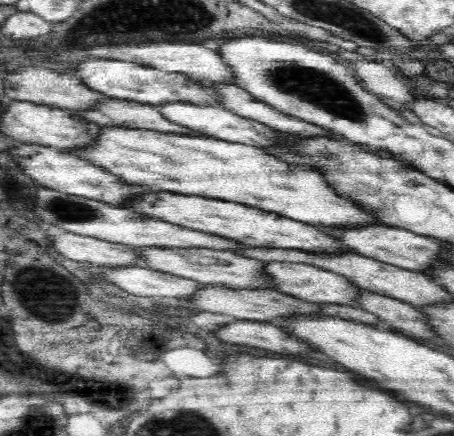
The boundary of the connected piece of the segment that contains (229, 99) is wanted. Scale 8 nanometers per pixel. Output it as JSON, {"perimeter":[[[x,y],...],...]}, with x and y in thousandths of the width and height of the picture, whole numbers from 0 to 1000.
{"perimeter":[[[469,188],[465,193],[456,190],[456,200],[460,195],[478,213],[480,243],[526,266],[570,278],[619,305],[634,303],[637,307],[652,307],[672,317],[681,317],[681,312],[705,312],[729,321],[756,317],[729,305],[718,294],[617,257],[610,248],[562,227],[557,218],[520,193]]]}

